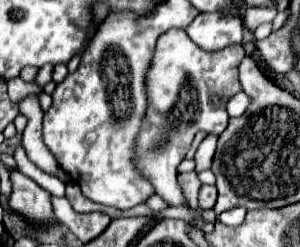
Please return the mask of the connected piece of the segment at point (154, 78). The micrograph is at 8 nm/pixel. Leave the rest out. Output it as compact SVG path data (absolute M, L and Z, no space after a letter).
M168 30L158 38L154 60L146 78L148 112L142 124L136 162L138 170L150 178L156 194L170 206L186 204L176 182L176 166L184 160L194 134L204 130L220 136L228 126L228 100L242 90L238 82L238 66L246 56L242 44L230 44L218 52L208 52L196 46L186 30Z

